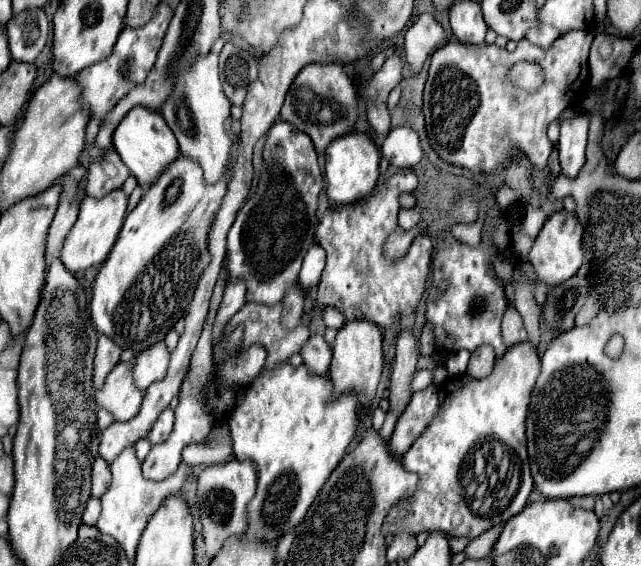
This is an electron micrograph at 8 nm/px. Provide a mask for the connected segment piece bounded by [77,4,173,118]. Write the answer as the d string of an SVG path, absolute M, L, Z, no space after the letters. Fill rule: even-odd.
M159 4L155 8L151 20L145 26L141 26L141 28L125 26L113 46L113 52L107 58L83 68L77 74L79 84L83 88L83 102L91 108L93 116L103 118L123 96L129 94L129 90L133 90L137 84L143 84L143 80L147 78L147 72L155 64L155 58L161 48L161 40L165 36L165 30L171 22L171 16L173 16L171 8L167 4Z

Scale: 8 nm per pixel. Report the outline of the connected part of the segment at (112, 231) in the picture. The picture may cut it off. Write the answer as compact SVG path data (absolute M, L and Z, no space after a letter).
M113 190L111 194L107 194L103 198L85 196L83 202L79 204L77 222L71 228L71 232L67 234L67 240L61 250L63 266L69 272L79 272L79 270L87 270L91 266L103 264L103 260L107 258L111 246L115 244L115 240L121 232L121 226L125 222L125 210L127 210L127 196L123 194L123 190Z

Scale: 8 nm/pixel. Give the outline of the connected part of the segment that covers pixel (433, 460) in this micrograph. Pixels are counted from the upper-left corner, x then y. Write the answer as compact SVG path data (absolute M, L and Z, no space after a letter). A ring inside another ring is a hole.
M521 342L507 348L487 378L449 378L439 388L439 414L401 458L407 472L419 474L419 484L411 498L391 508L383 536L427 530L473 540L525 508L533 490L525 418L539 368L531 342Z

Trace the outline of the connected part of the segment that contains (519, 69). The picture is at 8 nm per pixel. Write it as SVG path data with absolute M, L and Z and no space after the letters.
M535 62L515 64L509 70L509 82L515 88L521 88L525 92L533 92L539 88L539 84L543 84L543 70Z

